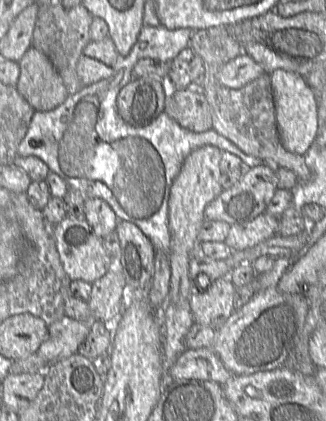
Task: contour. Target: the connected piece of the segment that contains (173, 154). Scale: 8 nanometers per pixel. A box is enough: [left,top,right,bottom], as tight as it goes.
[17,25,280,254]

